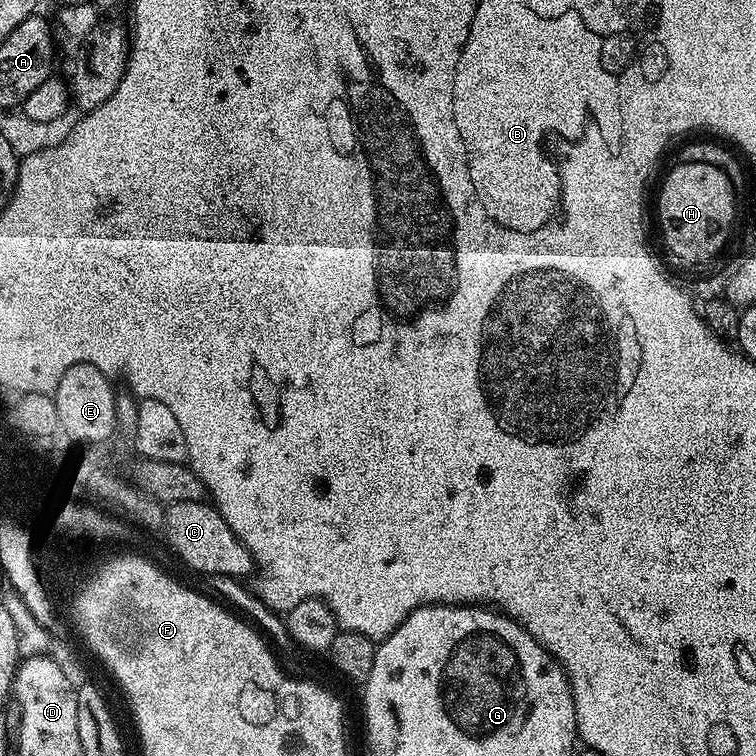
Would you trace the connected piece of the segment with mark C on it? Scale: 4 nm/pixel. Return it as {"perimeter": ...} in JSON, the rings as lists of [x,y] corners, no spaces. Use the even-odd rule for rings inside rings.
{"perimeter":[[[178,502],[167,505],[164,513],[163,535],[168,535],[168,544],[176,551],[176,556],[188,568],[196,572],[205,572],[210,578],[235,577],[245,578],[254,569],[254,561],[250,550],[226,526],[220,511],[211,503]]]}

